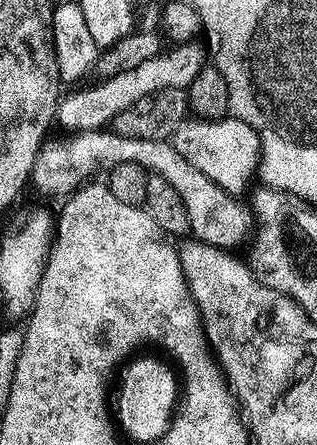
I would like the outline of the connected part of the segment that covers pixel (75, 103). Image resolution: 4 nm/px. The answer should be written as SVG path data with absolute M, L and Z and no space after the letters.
M196 42L174 46L173 53L159 54L151 61L143 61L143 65L135 65L135 69L127 69L127 73L115 73L115 77L97 81L94 87L71 92L57 104L56 126L66 127L69 133L100 131L108 128L117 116L131 109L135 101L143 101L143 97L159 93L159 89L188 88L195 73L199 73L199 69L207 63L206 52L204 55L197 46Z

